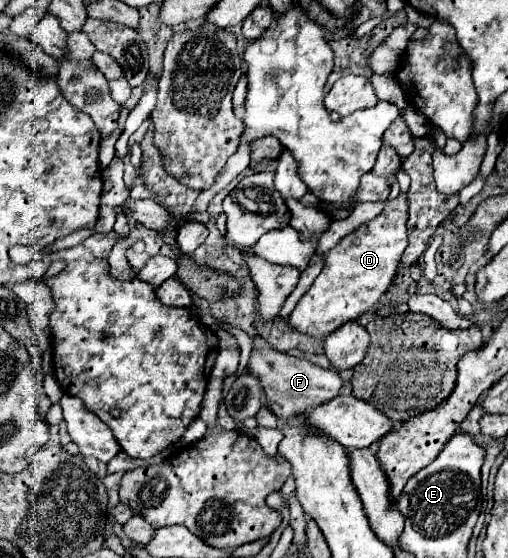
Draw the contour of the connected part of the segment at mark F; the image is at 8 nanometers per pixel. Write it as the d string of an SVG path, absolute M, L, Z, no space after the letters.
M254 337L252 341L254 345L252 345L252 357L250 357L250 373L260 379L264 387L264 405L278 419L290 419L300 411L308 411L340 395L344 381L336 371L322 369L300 357L288 357L286 353L272 349L262 337Z

